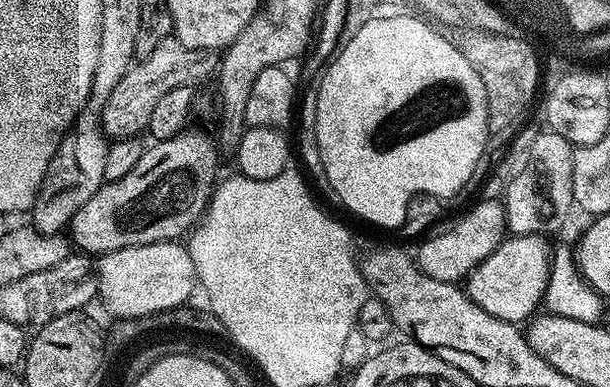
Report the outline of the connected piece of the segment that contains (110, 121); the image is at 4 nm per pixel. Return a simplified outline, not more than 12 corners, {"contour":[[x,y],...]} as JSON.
{"contour":[[173,34],[137,61],[101,113],[106,136],[143,133],[162,94],[217,69]]}

